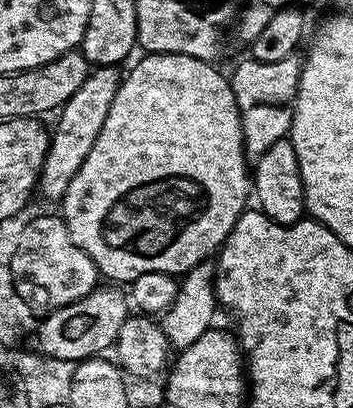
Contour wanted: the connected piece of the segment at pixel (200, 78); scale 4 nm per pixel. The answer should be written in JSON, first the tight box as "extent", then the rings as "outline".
{"extent":[61,53,253,285],"outline":[[[150,53],[142,57],[144,59],[131,72],[127,71],[122,76],[122,83],[109,108],[105,125],[101,126],[101,133],[98,134],[76,176],[69,182],[68,191],[61,200],[61,217],[67,223],[73,241],[94,261],[104,280],[114,281],[119,285],[130,285],[135,279],[144,277],[182,277],[197,264],[210,260],[229,237],[233,225],[242,217],[243,212],[248,210],[249,200],[253,195],[253,175],[249,170],[247,155],[243,151],[241,117],[230,78],[226,74],[222,75],[215,63],[207,63],[197,57]]]}

